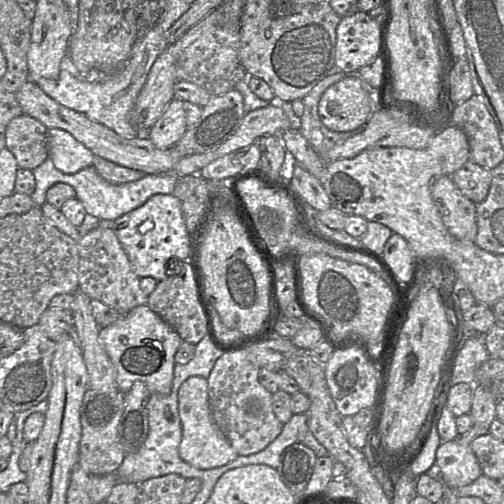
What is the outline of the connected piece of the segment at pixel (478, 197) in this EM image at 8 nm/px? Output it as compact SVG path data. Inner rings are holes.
M468 161L450 178L465 197L478 204L488 195L492 174L490 170Z

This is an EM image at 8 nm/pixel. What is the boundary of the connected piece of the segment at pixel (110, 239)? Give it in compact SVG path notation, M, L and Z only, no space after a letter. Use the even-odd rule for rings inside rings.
M96 227L82 235L79 247L78 289L90 299L97 299L126 314L139 305L146 305L148 295L140 287L140 278L133 272L128 256L115 232L110 228Z

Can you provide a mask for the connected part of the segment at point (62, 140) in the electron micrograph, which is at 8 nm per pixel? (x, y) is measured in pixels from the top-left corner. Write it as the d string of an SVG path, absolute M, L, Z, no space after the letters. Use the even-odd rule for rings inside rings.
M48 128L47 144L48 158L62 173L73 174L92 163L93 153L67 131Z

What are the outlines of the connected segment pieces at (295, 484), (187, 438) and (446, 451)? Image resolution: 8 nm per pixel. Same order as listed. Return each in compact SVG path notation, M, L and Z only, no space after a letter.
M303 443L287 447L276 467L278 474L296 498L303 495L315 467L317 456Z
M191 376L182 383L178 390L178 412L182 428L178 452L183 461L198 469L211 469L223 466L237 458L237 451L212 418L208 402L207 379Z
M456 440L444 441L438 447L436 469L443 484L451 489L469 485L483 475L470 445L462 445Z

